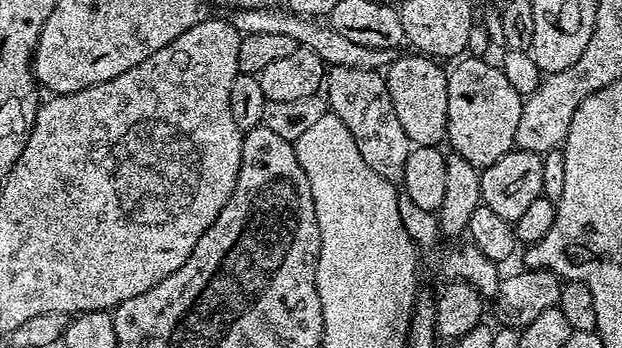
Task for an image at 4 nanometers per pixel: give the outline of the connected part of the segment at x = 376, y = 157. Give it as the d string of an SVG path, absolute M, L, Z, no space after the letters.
M331 68L325 76L325 93L330 115L341 118L365 158L365 166L390 184L402 185L405 174L405 158L412 150L411 139L401 127L397 110L393 110L393 98L389 98L387 77L382 71L361 70L360 68Z

